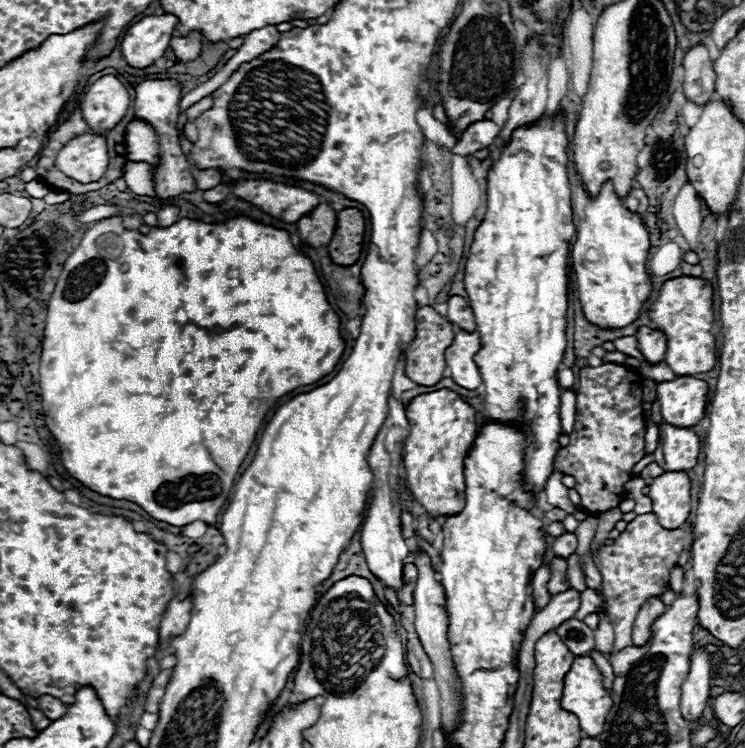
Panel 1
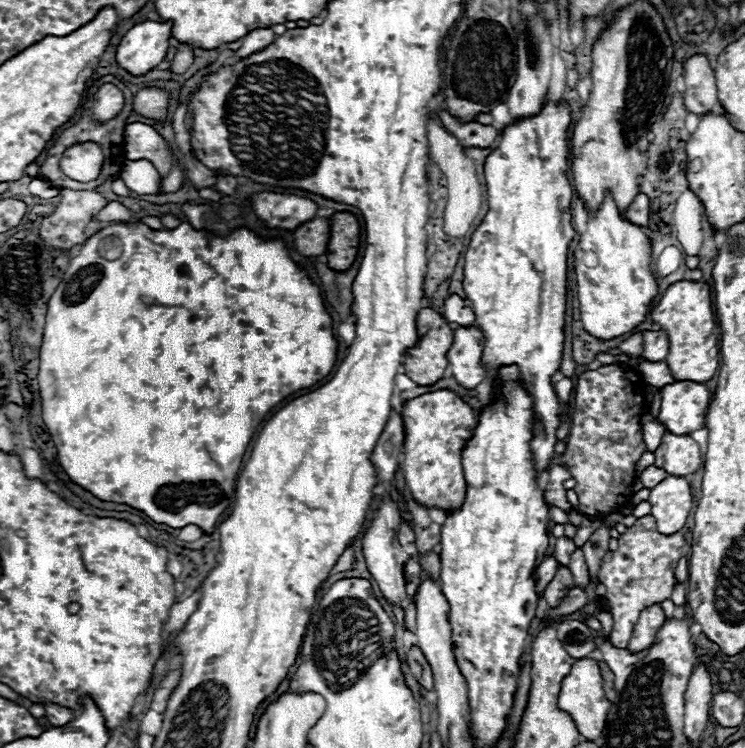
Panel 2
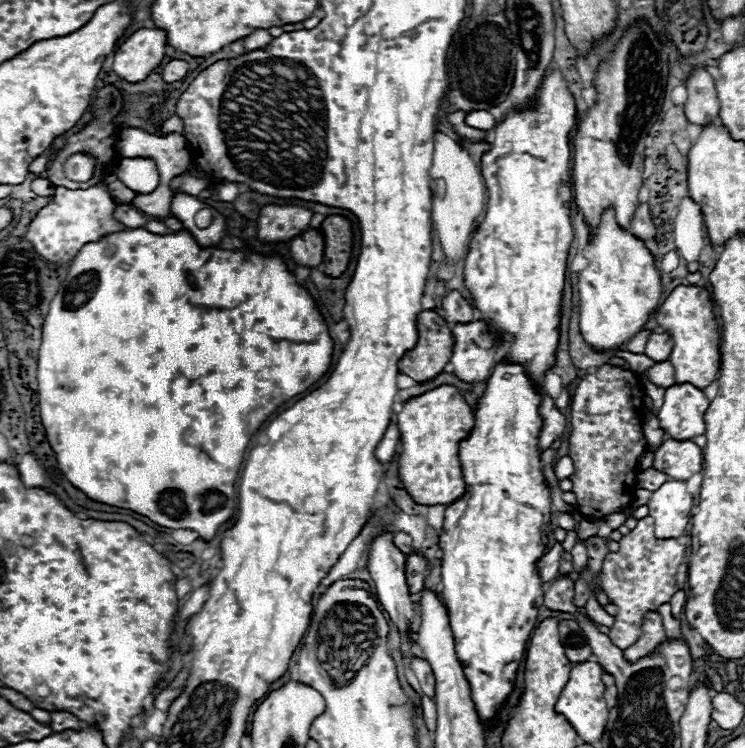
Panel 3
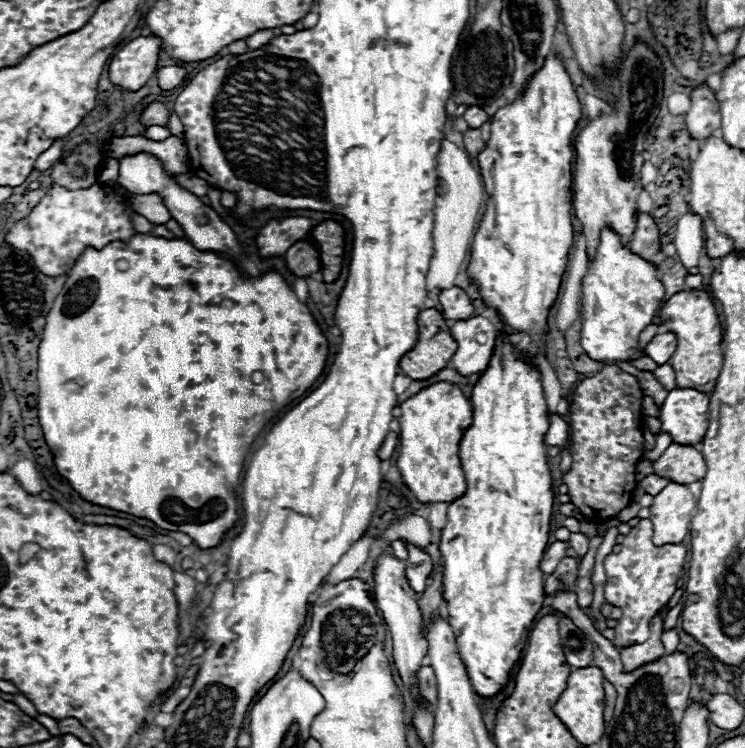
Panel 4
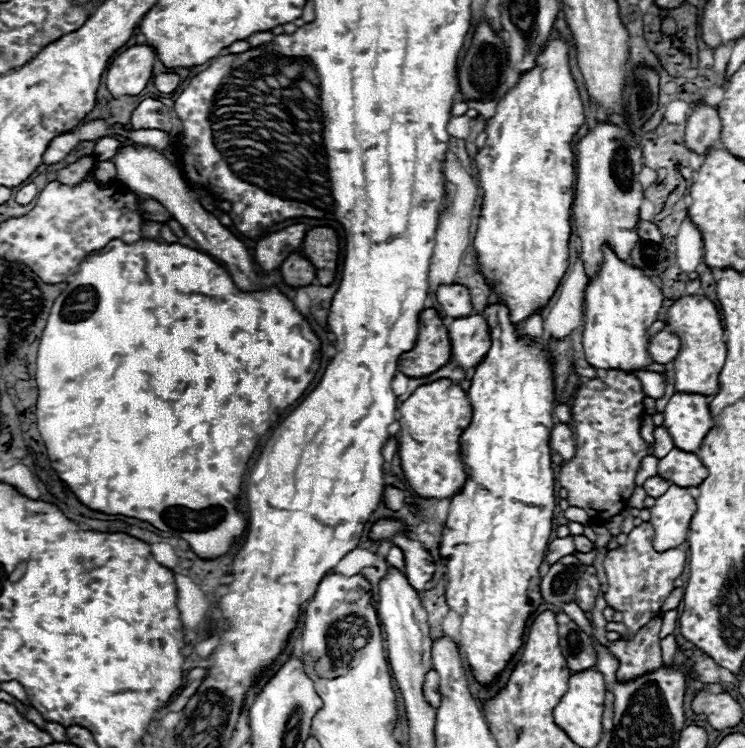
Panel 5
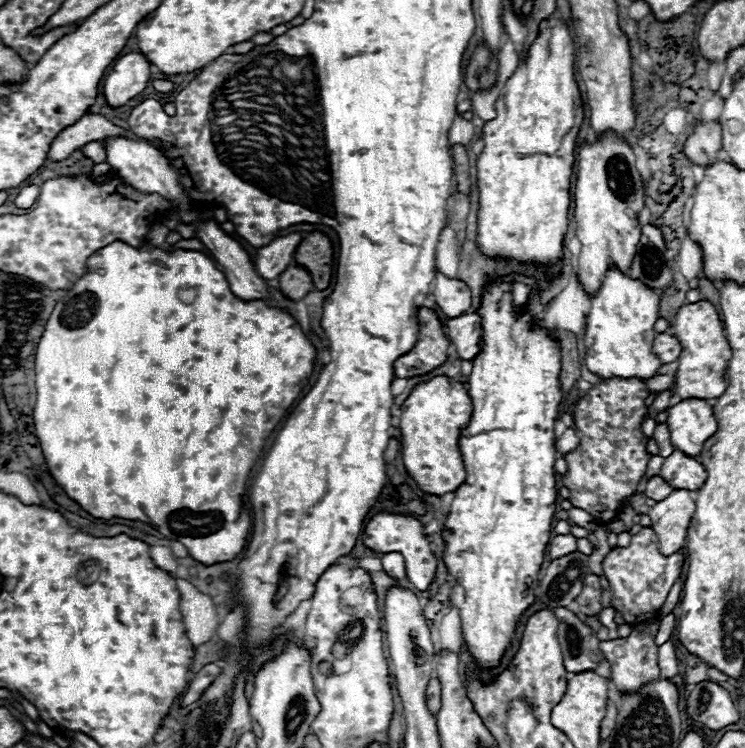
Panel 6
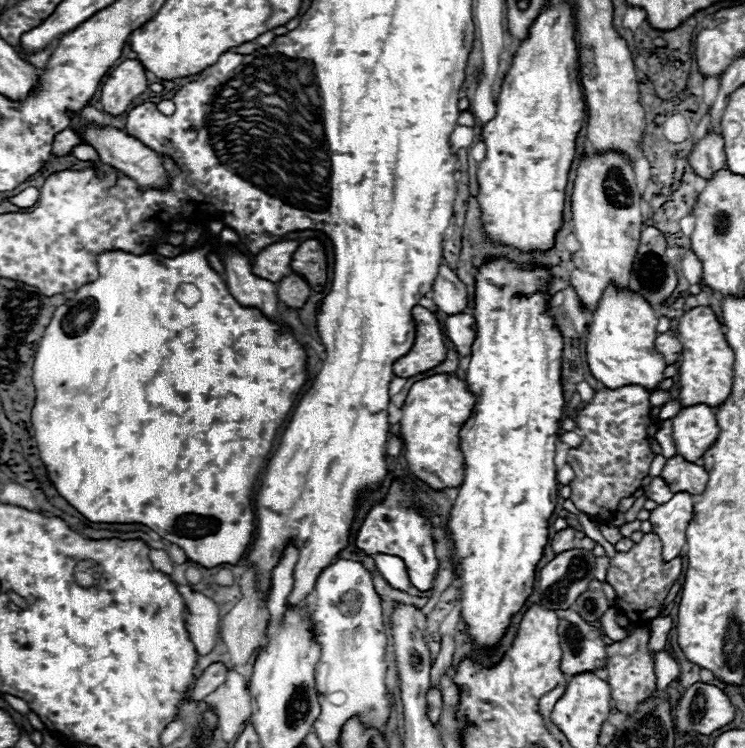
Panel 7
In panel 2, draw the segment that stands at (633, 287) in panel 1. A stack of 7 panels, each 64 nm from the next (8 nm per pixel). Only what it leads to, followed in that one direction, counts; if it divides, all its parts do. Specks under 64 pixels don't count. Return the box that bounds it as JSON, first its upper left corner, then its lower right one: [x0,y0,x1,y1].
[574,192,658,340]

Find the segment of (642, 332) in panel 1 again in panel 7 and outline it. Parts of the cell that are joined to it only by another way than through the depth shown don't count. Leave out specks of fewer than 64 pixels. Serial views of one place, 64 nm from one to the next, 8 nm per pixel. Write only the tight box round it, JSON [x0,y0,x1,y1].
[654,334,682,364]

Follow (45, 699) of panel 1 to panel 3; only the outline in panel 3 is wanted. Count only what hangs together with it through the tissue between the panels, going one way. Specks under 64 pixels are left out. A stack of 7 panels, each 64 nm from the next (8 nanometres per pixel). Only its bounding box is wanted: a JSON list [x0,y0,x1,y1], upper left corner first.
[50,710,80,732]

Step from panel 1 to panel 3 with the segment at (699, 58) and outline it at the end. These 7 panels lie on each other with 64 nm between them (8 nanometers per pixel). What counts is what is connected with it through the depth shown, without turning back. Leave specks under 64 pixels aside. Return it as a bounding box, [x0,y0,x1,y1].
[684,66,720,126]

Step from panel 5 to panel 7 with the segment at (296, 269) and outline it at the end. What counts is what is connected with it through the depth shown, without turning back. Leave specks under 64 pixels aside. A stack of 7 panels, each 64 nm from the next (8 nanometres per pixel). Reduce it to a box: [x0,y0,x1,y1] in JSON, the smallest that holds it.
[278,272,312,308]

